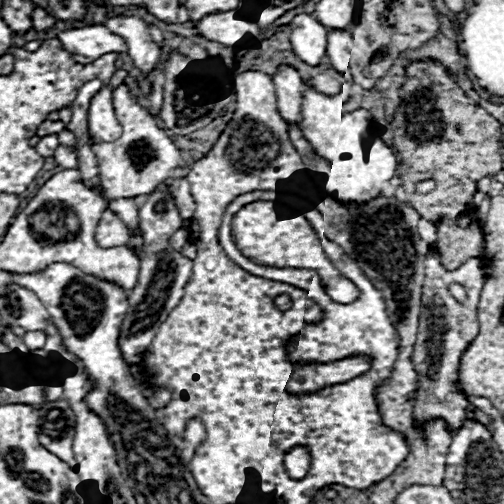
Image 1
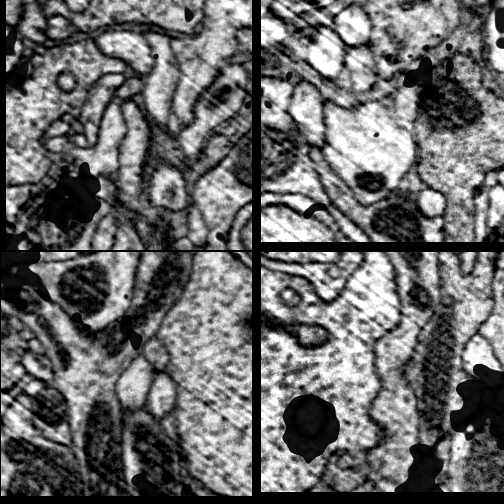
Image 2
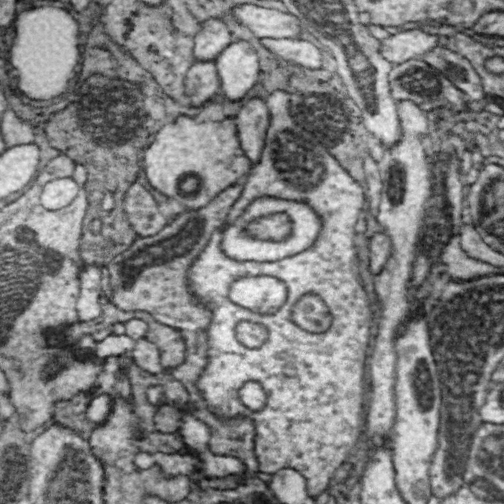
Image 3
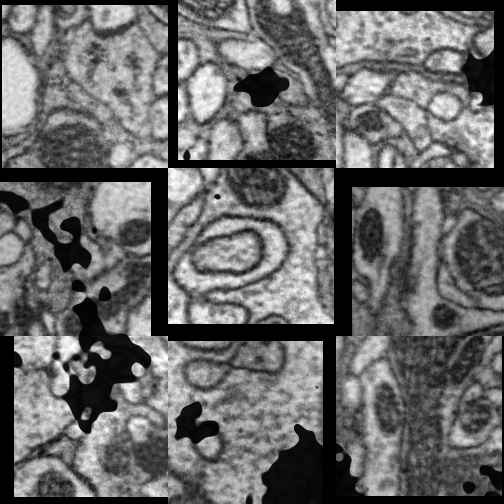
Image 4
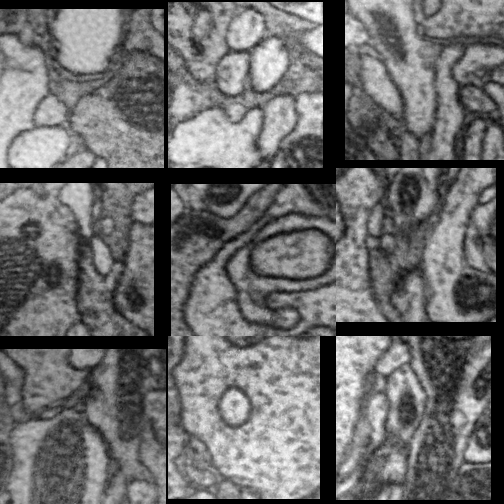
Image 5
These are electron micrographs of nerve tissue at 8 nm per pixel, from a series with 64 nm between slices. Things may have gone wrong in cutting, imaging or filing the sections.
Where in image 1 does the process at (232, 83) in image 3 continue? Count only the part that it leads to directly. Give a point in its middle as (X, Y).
(308, 36)

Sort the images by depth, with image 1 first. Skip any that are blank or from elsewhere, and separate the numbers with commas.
1, 2, 5, 4, 3

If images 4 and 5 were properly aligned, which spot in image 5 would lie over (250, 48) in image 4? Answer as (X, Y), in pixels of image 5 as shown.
(316, 36)

